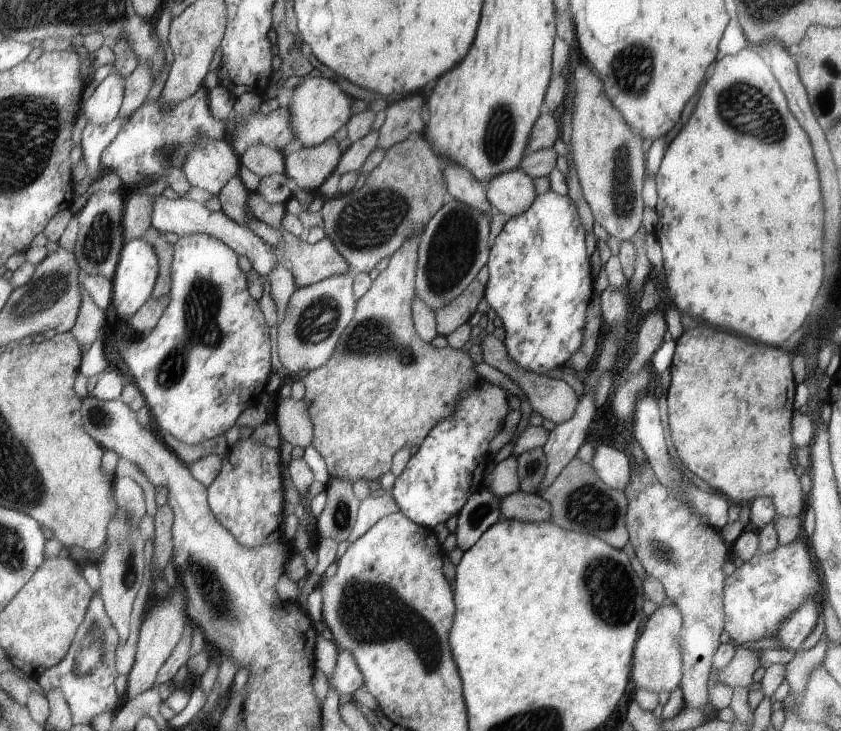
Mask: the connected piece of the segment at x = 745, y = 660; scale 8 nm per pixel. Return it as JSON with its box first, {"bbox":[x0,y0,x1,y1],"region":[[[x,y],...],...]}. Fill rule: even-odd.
{"bbox":[713,645,762,688],"region":[[[744,645],[735,647],[734,657],[723,670],[716,670],[713,681],[718,680],[731,688],[749,686],[753,680],[751,674],[759,667],[759,654],[762,650],[748,649]]]}

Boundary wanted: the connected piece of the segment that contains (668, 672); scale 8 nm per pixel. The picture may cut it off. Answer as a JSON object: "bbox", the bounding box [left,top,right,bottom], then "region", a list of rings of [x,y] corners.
{"bbox":[631,605,682,694],"region":[[[661,605],[647,617],[646,625],[634,644],[632,653],[631,682],[635,690],[646,688],[657,694],[662,690],[673,691],[682,680],[681,653],[682,615],[675,605]]]}

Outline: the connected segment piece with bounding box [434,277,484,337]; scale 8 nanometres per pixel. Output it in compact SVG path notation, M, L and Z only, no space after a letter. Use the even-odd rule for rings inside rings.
M475 277L454 299L434 312L436 334L446 337L460 324L468 322L483 295L484 285Z

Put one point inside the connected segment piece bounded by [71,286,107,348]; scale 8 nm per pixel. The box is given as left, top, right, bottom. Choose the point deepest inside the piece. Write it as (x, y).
(90, 323)

